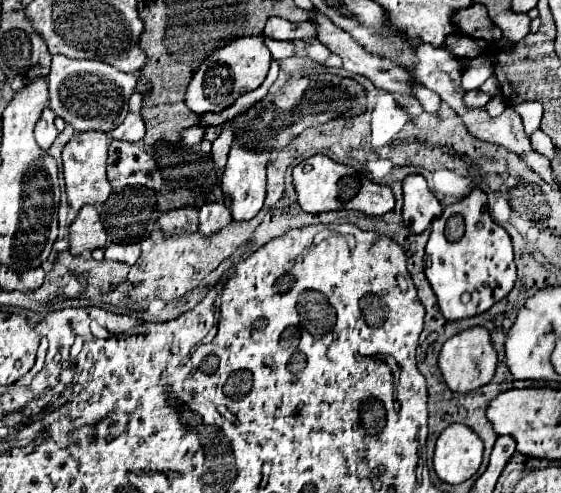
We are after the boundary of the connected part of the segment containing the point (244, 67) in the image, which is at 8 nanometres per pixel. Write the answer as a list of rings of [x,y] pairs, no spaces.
[[[241,37],[223,49],[209,55],[203,65],[199,65],[197,73],[193,75],[187,93],[185,93],[185,105],[201,115],[201,113],[219,113],[235,103],[241,95],[255,91],[267,77],[271,63],[271,53],[263,41],[263,37]]]

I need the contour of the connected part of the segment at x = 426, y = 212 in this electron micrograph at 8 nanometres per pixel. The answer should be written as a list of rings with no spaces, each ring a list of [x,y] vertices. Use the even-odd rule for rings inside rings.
[[[409,175],[403,181],[403,223],[411,233],[423,233],[433,219],[443,213],[441,203],[429,191],[421,175]]]

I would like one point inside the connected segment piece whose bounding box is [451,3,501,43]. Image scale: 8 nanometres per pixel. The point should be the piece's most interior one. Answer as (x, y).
(472, 21)

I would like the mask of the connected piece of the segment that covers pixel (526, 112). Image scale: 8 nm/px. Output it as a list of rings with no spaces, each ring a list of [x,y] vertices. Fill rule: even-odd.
[[[521,103],[519,105],[519,115],[523,115],[523,127],[527,137],[531,137],[541,123],[541,115],[543,115],[543,105],[541,103]]]

